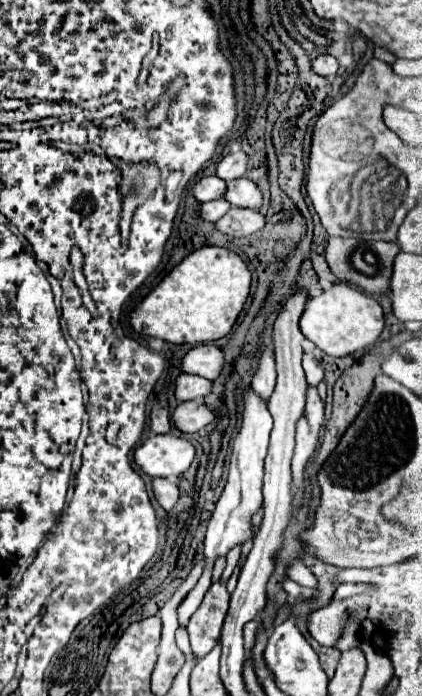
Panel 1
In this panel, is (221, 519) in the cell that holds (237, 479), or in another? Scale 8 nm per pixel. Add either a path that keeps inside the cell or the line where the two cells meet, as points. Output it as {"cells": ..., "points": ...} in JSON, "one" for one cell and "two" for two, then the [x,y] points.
{"cells":"one","points":[[232,500]]}

